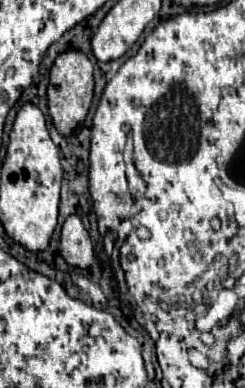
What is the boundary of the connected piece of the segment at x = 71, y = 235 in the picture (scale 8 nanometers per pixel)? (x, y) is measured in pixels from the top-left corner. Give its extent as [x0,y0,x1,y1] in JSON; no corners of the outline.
[61,216,93,268]

